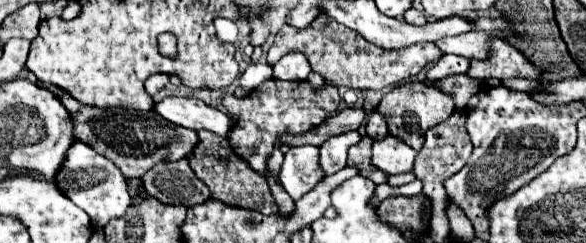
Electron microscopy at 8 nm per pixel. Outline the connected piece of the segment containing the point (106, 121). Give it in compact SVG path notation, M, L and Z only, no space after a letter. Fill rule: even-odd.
M40 80L36 84L40 88L50 90L68 110L68 114L74 120L74 138L88 144L90 148L94 148L98 154L106 156L108 160L112 160L126 178L142 178L142 174L146 174L146 170L150 170L150 166L154 166L158 162L172 162L172 160L186 158L198 142L196 132L186 130L182 126L170 126L170 122L166 122L162 116L154 114L154 110L136 112L130 108L84 106L84 104L76 102L70 94L66 94L62 88L50 86ZM88 130L94 130L94 132L90 134Z

